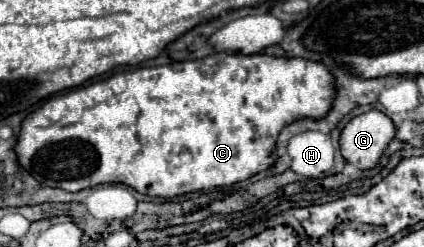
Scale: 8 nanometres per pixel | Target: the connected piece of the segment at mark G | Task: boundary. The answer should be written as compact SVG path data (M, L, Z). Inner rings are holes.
M371 109L347 123L341 133L341 153L347 163L359 169L373 169L395 135L395 123L383 111Z

